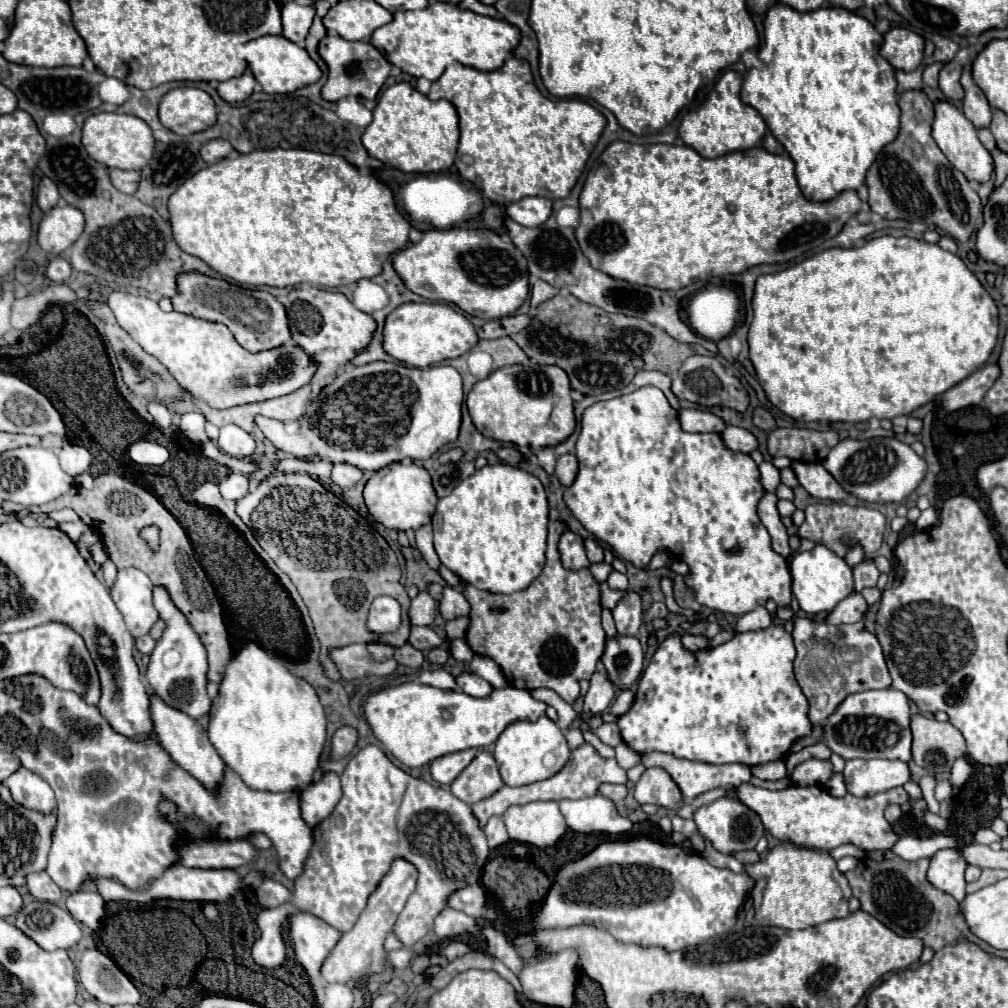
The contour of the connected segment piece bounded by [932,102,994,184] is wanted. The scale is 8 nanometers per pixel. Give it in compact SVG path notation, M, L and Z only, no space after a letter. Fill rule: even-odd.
M936 102L934 112L936 112L936 116L934 116L934 126L932 126L932 136L938 144L938 148L944 152L944 156L950 160L950 164L956 170L960 170L972 184L988 182L994 172L994 160L990 156L990 152L978 140L978 134L976 134L976 128L972 126L972 122L968 122L968 118L958 108L954 108L950 102Z

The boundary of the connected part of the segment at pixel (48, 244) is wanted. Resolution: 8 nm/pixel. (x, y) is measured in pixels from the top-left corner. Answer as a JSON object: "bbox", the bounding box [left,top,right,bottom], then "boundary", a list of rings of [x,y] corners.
{"bbox":[38,206,84,256],"boundary":[[[56,206],[40,222],[38,244],[44,252],[60,256],[84,230],[84,216],[76,206]]]}

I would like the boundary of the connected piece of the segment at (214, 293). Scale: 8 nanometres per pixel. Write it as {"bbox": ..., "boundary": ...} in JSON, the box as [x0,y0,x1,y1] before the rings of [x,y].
{"bbox":[172,272,290,352],"boundary":[[[184,272],[176,276],[178,294],[172,296],[172,306],[176,312],[192,314],[194,318],[220,322],[228,326],[236,342],[248,352],[262,352],[284,346],[290,342],[290,330],[286,324],[286,310],[270,292],[264,290],[248,290],[238,284],[230,284],[226,280],[210,278],[200,272]]]}

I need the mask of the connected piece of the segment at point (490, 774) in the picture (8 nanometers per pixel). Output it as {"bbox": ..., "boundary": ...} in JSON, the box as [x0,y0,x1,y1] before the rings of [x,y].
{"bbox":[450,750,504,804],"boundary":[[[480,750],[476,758],[460,772],[460,776],[452,782],[450,792],[466,804],[476,804],[492,796],[496,790],[504,786],[496,760],[490,752]]]}

